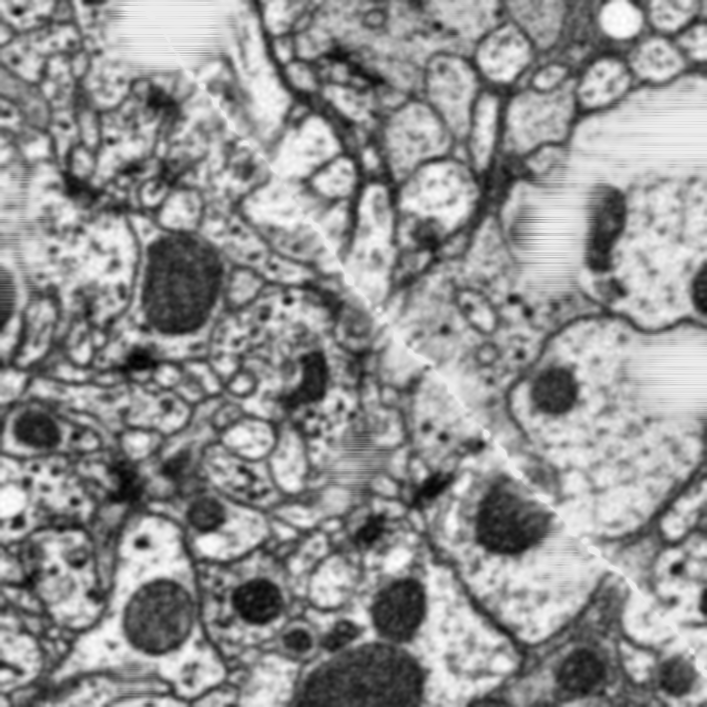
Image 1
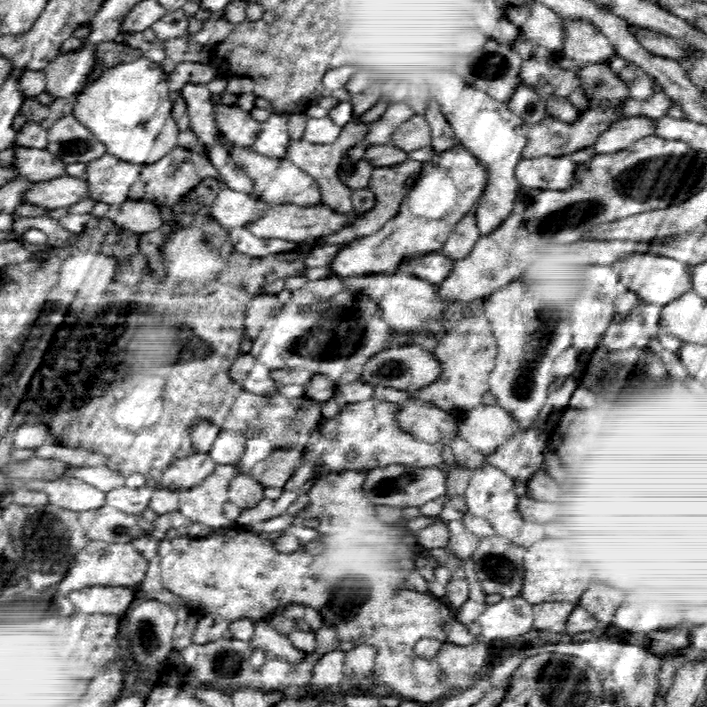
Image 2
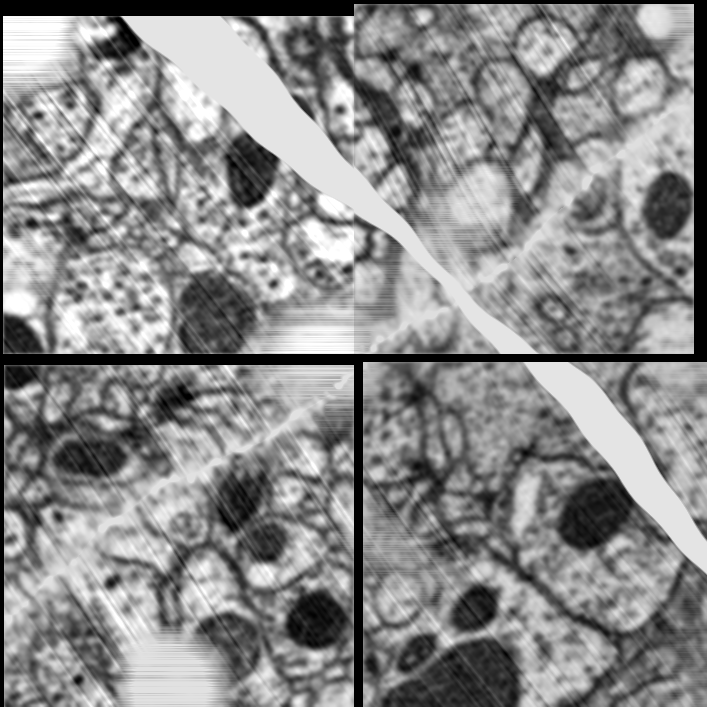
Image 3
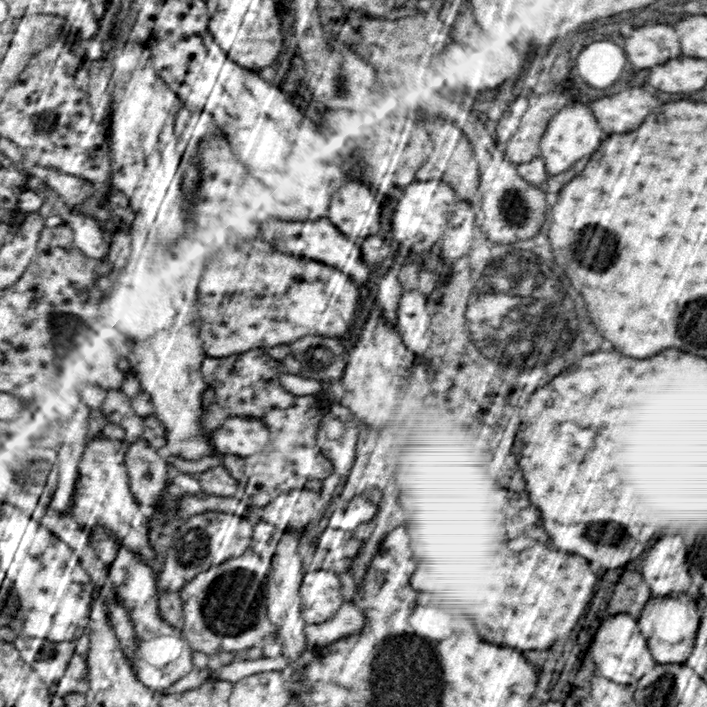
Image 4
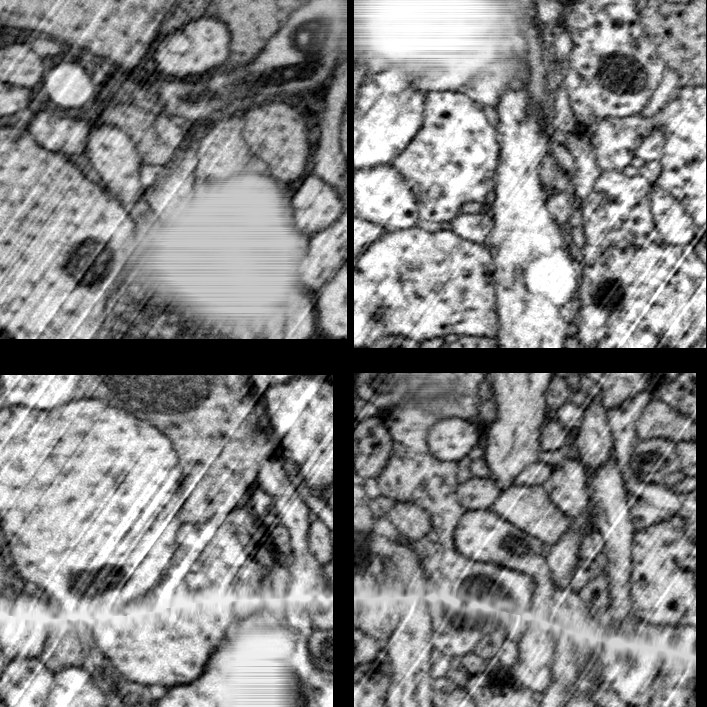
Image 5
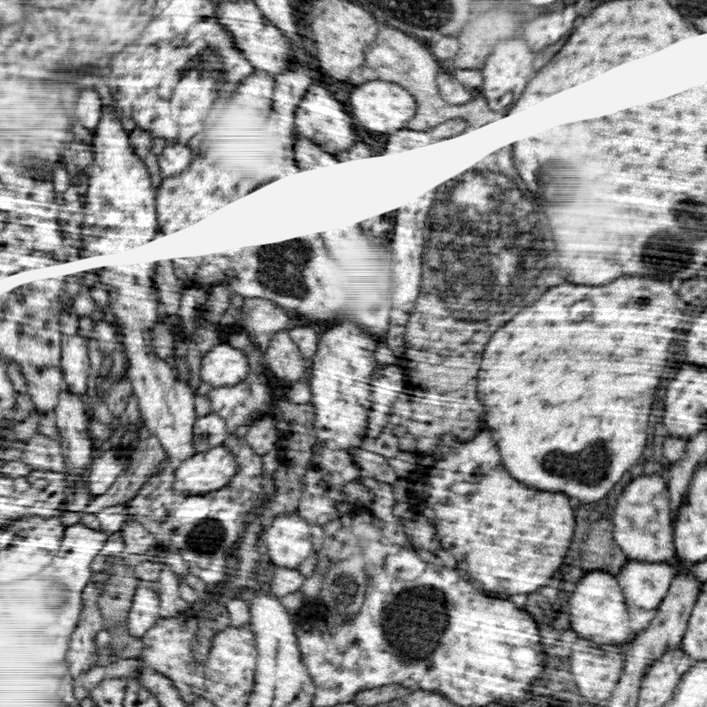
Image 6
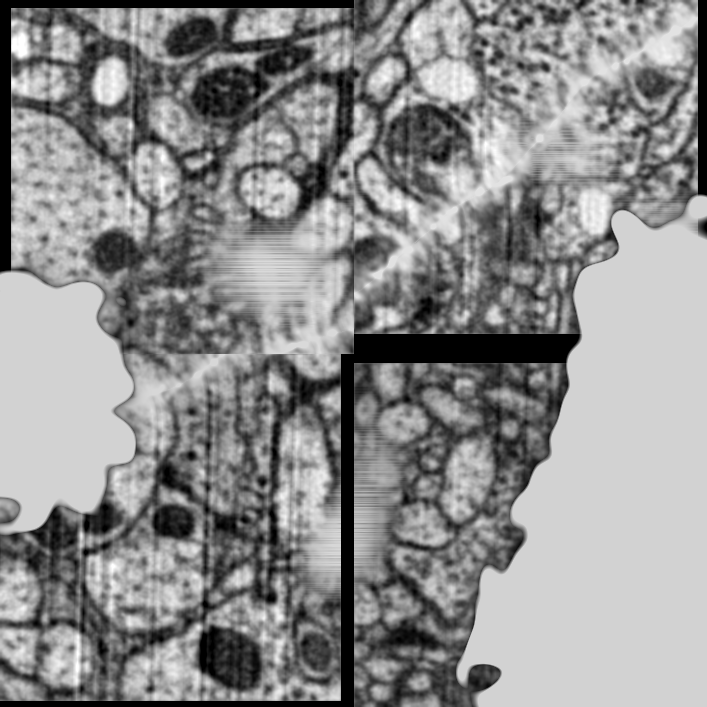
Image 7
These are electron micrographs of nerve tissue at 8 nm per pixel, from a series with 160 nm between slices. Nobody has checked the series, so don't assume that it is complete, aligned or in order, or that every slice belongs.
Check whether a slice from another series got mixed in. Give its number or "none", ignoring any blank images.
2

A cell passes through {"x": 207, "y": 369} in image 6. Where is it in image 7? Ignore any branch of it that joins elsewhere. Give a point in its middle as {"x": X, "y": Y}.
{"x": 401, "y": 423}

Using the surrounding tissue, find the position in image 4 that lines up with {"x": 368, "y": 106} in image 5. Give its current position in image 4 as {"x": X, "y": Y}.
{"x": 294, "y": 126}

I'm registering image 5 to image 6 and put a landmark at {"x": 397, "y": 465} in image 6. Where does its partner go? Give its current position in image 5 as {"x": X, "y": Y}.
{"x": 275, "y": 549}

